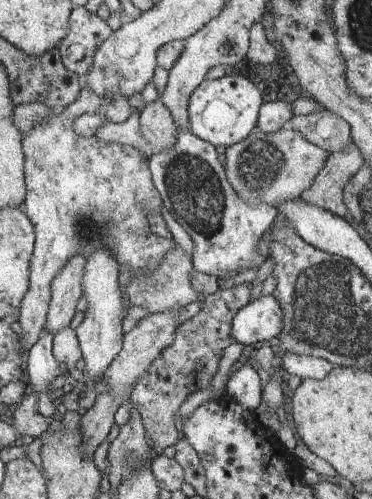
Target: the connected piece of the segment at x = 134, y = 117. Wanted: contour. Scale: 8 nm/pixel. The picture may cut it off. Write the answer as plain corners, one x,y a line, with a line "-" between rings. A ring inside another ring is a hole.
136,111
132,112
128,119
122,123
102,123
96,129
93,137
104,141
104,143
116,143
132,147
146,157
152,154
150,145
144,141
144,137
140,133
139,113

